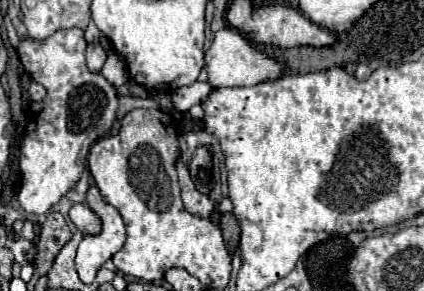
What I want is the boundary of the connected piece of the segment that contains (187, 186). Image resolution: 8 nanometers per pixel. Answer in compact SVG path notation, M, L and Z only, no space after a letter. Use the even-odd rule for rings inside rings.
M181 159L177 163L177 173L179 173L183 205L187 207L187 211L191 211L193 215L199 215L199 217L209 217L213 207L215 207L215 203L207 195L203 195L203 193L199 193L195 189L195 185L193 185L193 181L189 177L189 169L187 169L187 165Z

